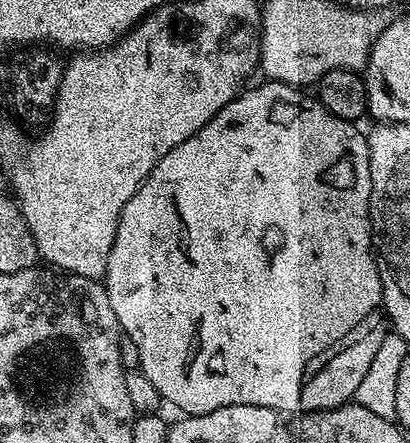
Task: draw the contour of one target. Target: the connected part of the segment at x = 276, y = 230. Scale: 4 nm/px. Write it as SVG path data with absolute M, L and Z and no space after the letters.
M266 80L261 83L256 85L255 88L247 87L239 92L232 102L228 102L228 106L224 106L207 124L200 130L196 130L196 134L192 134L192 138L180 142L180 146L168 150L168 154L164 154L164 158L160 158L160 162L156 162L156 166L148 174L146 181L138 187L136 194L132 194L132 198L128 198L124 210L119 214L116 238L112 242L112 250L108 254L108 266L106 267L104 283L108 294L108 302L118 319L119 329L125 336L132 338L132 342L136 342L136 347L140 350L140 362L142 363L140 371L148 378L148 382L152 382L152 386L156 386L156 390L160 390L162 399L167 405L171 404L172 407L179 408L179 413L187 416L208 414L212 410L220 410L224 406L264 406L279 414L285 414L285 412L305 414L307 412L323 412L325 408L339 408L340 405L353 401L356 386L360 386L364 374L368 374L368 366L372 366L372 358L376 355L376 349L380 347L380 342L384 342L388 331L388 317L386 309L382 306L382 283L378 273L378 262L372 251L372 233L370 230L370 142L367 133L365 131L361 132L357 123L336 118L336 114L329 112L317 98L311 93L309 96L306 93L309 91L303 90L301 87L285 84L279 80Z

